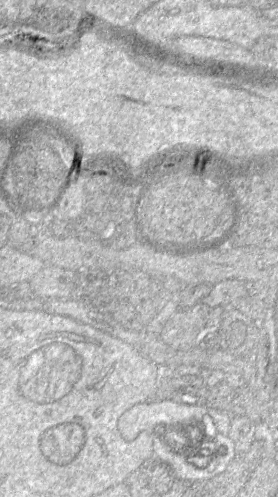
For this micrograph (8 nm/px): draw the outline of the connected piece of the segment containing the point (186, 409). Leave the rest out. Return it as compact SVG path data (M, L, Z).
M150 400L139 403L128 409L122 414L118 421L119 432L126 441L133 441L144 430L160 431L161 428L167 427L166 431L170 431L170 435L176 437L176 432L182 433L190 437L192 432L202 433L202 437L206 440L215 442L215 448L219 449L220 457L212 459L208 456L208 452L203 452L201 456L201 467L214 474L214 477L222 473L228 465L237 456L237 451L233 441L229 438L229 430L231 424L231 414L202 405L184 405L172 400Z

